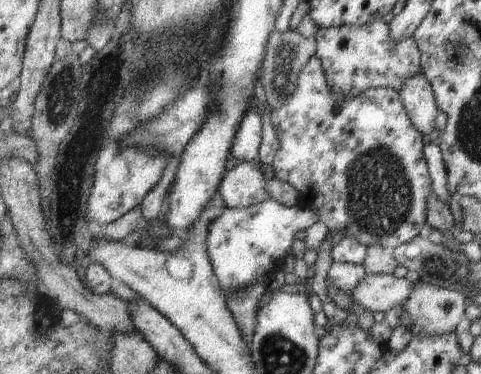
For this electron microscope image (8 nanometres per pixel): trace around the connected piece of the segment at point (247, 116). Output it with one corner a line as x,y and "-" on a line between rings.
251,108
245,110
239,128
235,130
235,142
231,146
231,157
240,161
255,161
261,138
260,113

